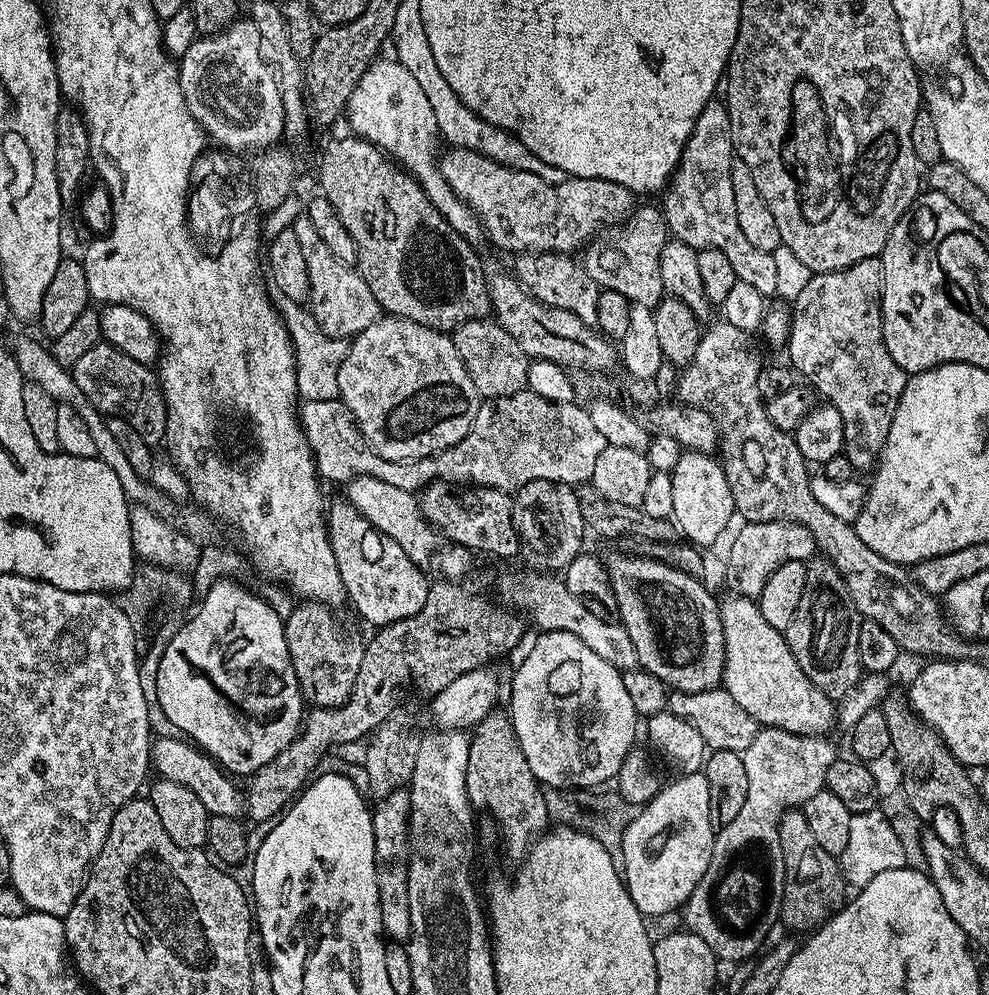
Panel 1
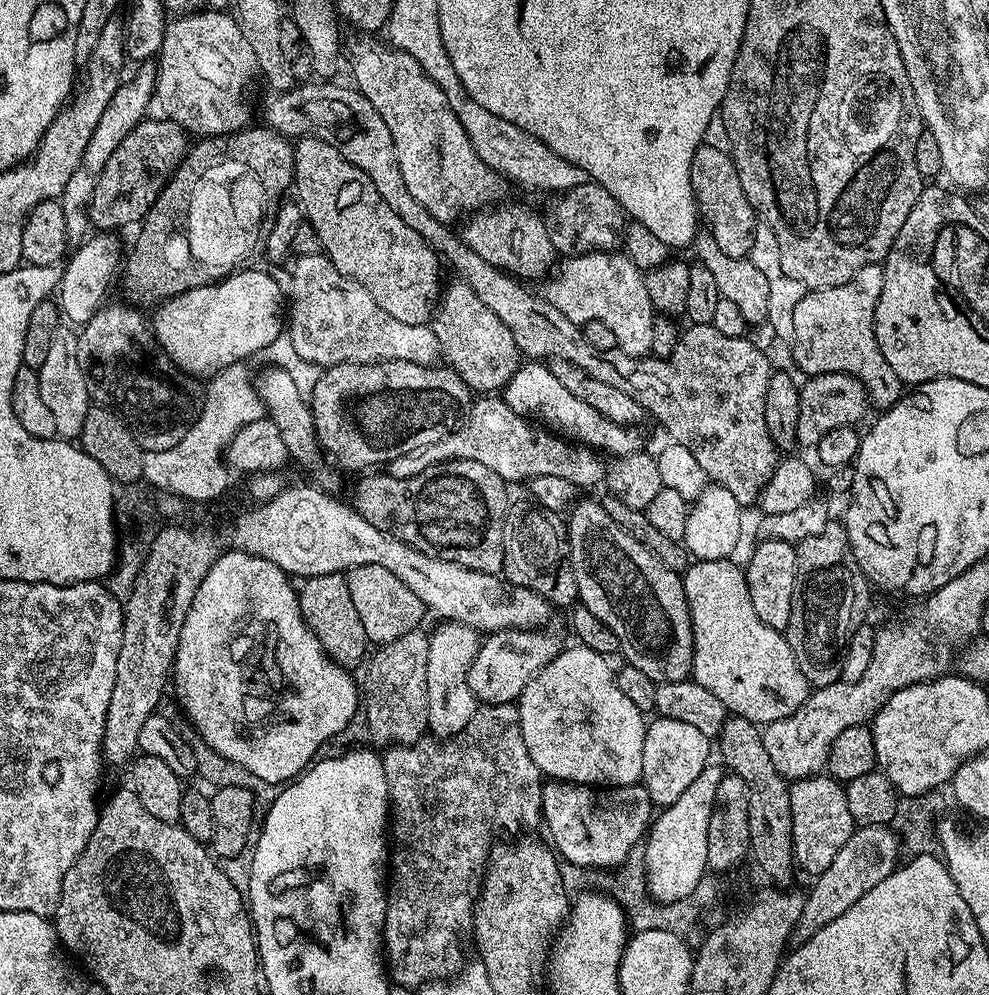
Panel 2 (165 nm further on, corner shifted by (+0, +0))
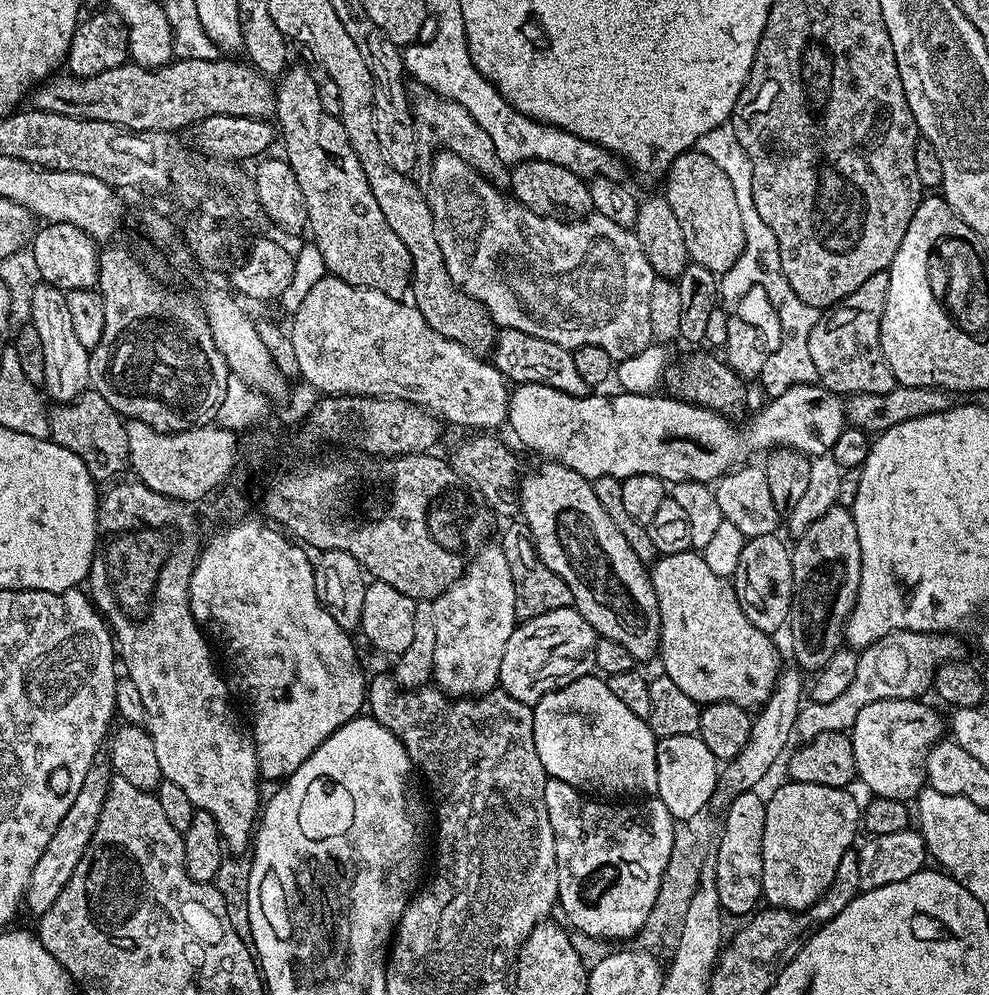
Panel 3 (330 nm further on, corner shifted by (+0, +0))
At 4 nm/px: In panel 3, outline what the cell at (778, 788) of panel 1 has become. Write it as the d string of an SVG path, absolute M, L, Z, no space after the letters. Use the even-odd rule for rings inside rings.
M892 632L866 646L858 655L858 670L854 682L834 702L805 703L797 714L795 735L807 742L818 734L842 732L851 729L858 718L858 710L879 700L915 700L933 687L936 671L941 664L955 661L961 654L960 640L956 634L935 632Z

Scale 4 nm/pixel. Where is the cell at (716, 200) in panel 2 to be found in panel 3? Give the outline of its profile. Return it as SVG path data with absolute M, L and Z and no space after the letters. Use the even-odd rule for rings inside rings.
M689 150L675 156L666 179L666 198L682 226L689 261L717 274L730 270L744 249L744 227L742 210L738 210L738 194L734 194L734 186L722 166L702 151Z

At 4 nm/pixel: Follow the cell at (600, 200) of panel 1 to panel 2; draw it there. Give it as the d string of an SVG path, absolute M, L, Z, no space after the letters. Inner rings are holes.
M356 34L349 44L347 41L346 52L352 55L355 87L382 114L382 122L386 122L390 138L394 138L394 152L406 190L430 214L441 218L447 217L447 212L471 213L499 201L505 177L477 154L462 122L448 105L446 94L410 54L391 46L383 48L376 39L372 34Z

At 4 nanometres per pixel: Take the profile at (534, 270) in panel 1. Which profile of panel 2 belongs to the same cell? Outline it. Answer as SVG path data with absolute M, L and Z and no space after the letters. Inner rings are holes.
M497 203L491 210L473 215L473 220L462 228L464 240L474 250L474 254L486 258L486 262L490 262L495 268L516 276L520 274L547 277L557 263L558 253L554 242L550 242L550 234L544 225L544 216L531 212L524 204L504 203Z

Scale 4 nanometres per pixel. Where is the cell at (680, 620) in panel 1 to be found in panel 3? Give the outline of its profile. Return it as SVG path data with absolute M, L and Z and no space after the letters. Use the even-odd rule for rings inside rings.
M548 462L543 466L545 468L541 472L534 473L525 484L523 481L518 488L522 520L528 525L528 532L532 536L536 553L540 555L542 562L546 562L546 566L550 566L550 570L554 570L554 574L558 574L562 578L562 582L566 582L566 586L570 586L570 594L576 611L582 614L582 618L586 622L590 622L590 626L595 630L597 637L605 636L614 642L619 642L622 646L626 646L626 650L630 650L633 661L648 660L651 656L653 659L660 651L660 611L658 610L658 598L652 585L649 569L640 561L638 554L634 554L634 550L630 550L626 538L622 538L622 530L618 530L618 526L614 526L614 522L610 522L610 514L606 514L606 510L602 510L602 506L598 503L598 498L594 498L591 480L574 470L570 470L564 464Z

